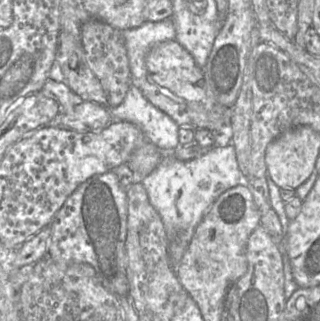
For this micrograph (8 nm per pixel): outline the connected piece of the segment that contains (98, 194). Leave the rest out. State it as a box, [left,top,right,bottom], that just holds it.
[47,171,128,297]

